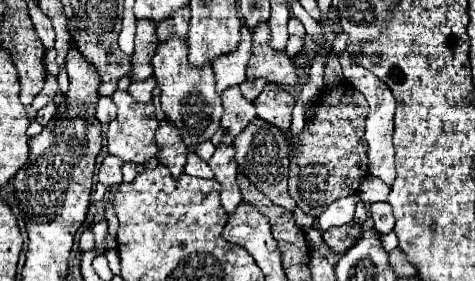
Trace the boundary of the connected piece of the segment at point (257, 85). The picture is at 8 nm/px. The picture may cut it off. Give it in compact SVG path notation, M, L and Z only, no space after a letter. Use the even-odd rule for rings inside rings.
M256 78L256 80L246 80L246 82L242 82L242 84L240 84L240 90L242 90L244 98L252 102L252 100L262 92L264 86L266 86L266 82L264 82L262 78Z

